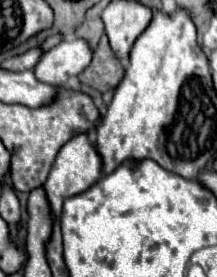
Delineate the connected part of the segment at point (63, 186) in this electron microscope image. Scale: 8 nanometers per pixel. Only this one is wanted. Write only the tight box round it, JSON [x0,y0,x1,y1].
[44,132,102,218]

